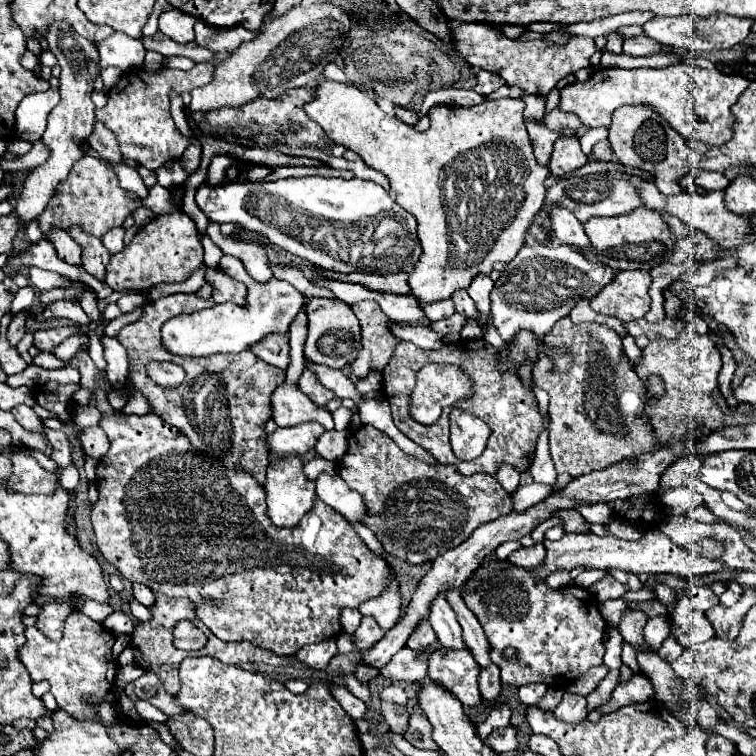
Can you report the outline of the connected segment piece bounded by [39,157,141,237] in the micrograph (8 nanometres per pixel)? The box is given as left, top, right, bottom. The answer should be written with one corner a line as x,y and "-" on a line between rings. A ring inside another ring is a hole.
81,157
61,181
61,187
57,187
57,195
47,203
45,211
39,217
41,231
47,233
53,225
59,225
67,229
69,225
81,225
85,231
89,231
95,237
103,237
109,229
119,227
127,215
131,215
137,207
141,207
141,199
129,195
119,187
117,175
99,159
95,157

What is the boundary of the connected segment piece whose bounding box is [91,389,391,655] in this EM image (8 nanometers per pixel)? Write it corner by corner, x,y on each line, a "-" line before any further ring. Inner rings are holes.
101,389
95,391
95,397
97,397
97,409
103,413
99,425
107,433
111,447
109,447
107,455
97,465
95,485
99,487
99,501
97,501
97,505
93,505
91,523
93,523
97,545
103,553
103,557
117,567
121,577
125,577
127,581
133,581
133,583
143,583
151,591
163,593
167,597
187,597
197,605
197,617
219,639
223,639
223,641
247,639
247,641
257,643
263,649
271,649
277,655
293,655
303,645
331,639
333,635
337,635
341,631
341,623
339,623
341,609
359,607
363,601
373,599
383,591
385,581
389,579
389,573
391,573
389,563
385,559
373,555
367,549
367,545
363,543
363,539
355,533
353,525
349,521
345,521
345,517
337,515
337,511
333,511
331,507
325,507
325,503
315,499
313,511
309,511
309,515
305,515
305,519
301,519
301,523
297,527
273,527
271,519
267,517
265,489
251,475
245,475
239,469
229,469
229,467
217,463
217,459
209,459
207,455
193,451
193,445
189,443
189,439
185,439
185,435
181,435
181,431
177,431
177,427
165,423
159,415
153,415
153,413
141,415
141,417
139,415
119,415
109,405
107,395
-
189,571
197,571
197,579
189,579

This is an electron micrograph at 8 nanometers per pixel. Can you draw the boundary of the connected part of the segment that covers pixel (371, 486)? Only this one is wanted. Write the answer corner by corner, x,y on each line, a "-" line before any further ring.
363,425
349,435
349,451
339,463
339,471
343,479
349,479
349,483
355,483
357,493
363,497
367,505
365,525
375,533
383,549
389,555
399,557
411,565
433,561
443,551
461,545
479,525
513,511
511,495
497,483
493,475
477,473
477,475
465,477
451,465
425,463
401,451
399,445
389,435
369,425

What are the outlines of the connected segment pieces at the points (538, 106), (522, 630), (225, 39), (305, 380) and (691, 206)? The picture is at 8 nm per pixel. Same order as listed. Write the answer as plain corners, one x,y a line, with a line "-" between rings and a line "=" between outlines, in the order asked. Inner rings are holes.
525,95
523,97
525,101
525,117
531,117
531,119
541,119
545,117
545,99
541,99
539,95
=
485,561
461,587
461,597
465,605
475,611
492,650
490,658
501,669
501,681
507,685
527,685
527,683
545,683
563,687
583,675
589,667
603,663
605,643
605,621
599,611
595,597
577,585
567,585
561,589
551,589
545,579
533,579
529,569
513,565
509,561
-
507,647
517,649
517,659
505,659
503,651
=
197,21
193,25
195,31
195,43
199,47
211,49
213,53
233,53
243,41
249,41
257,33
247,31
245,27
213,27
205,21
=
309,369
303,371
303,375
301,375
301,379
299,379
299,389
301,389
315,405
319,405
319,407
325,407
325,405
335,397
333,391
325,389
=
613,171
611,175
615,175
615,177
621,177
621,179
629,179
631,183
637,183
637,187
641,187
639,189
639,193
641,193
641,197
643,197
643,201
645,201
645,205
649,207
649,209
663,209
663,211
667,211
667,213
671,213
671,215
677,215
683,223
687,223
687,225
695,225
695,227
699,227
701,231
705,231
709,237
713,237
713,239
723,239
723,241
731,241
731,243
739,243
743,237
745,237
745,229
747,229
747,219
743,219
741,215
733,215
731,211
727,211
727,207
725,207
725,203
723,203
723,191
709,191
707,195
703,195
703,197
699,197
699,195
693,195
693,193
689,193
689,191
681,191
679,195
673,195
673,197
665,197
663,193
659,193
659,189
653,185
653,183
649,183
649,181
643,181
643,179
639,179
639,177
631,177
631,175
625,175
625,173
619,173
619,171

